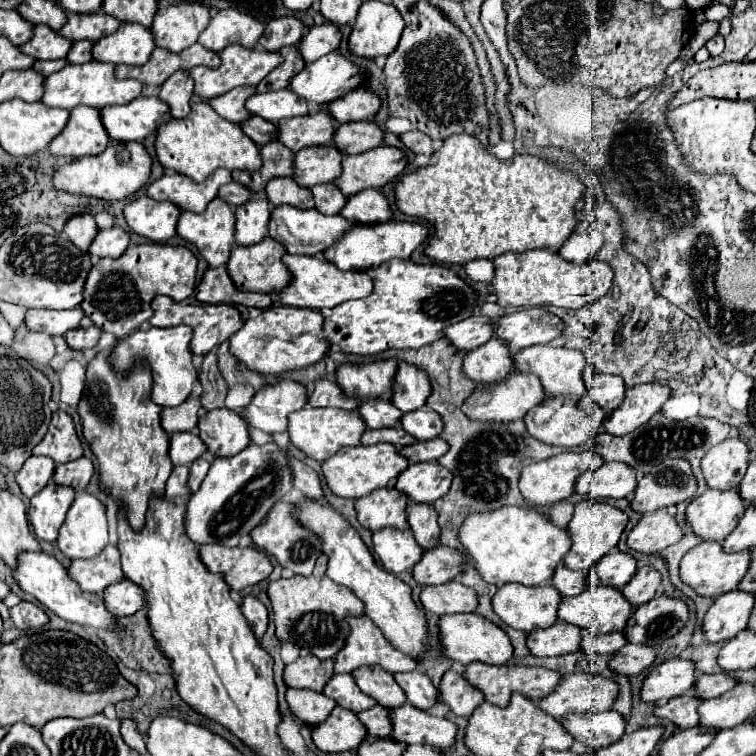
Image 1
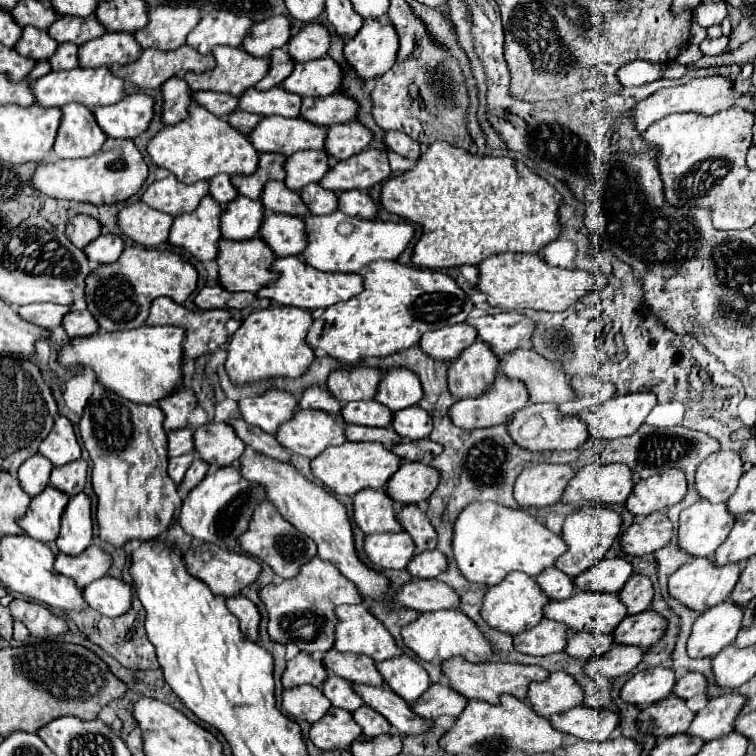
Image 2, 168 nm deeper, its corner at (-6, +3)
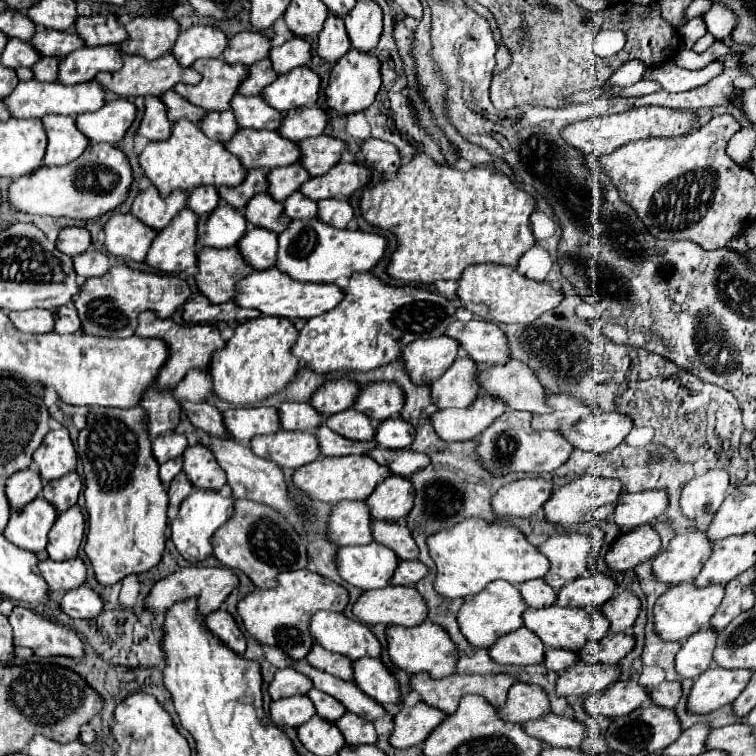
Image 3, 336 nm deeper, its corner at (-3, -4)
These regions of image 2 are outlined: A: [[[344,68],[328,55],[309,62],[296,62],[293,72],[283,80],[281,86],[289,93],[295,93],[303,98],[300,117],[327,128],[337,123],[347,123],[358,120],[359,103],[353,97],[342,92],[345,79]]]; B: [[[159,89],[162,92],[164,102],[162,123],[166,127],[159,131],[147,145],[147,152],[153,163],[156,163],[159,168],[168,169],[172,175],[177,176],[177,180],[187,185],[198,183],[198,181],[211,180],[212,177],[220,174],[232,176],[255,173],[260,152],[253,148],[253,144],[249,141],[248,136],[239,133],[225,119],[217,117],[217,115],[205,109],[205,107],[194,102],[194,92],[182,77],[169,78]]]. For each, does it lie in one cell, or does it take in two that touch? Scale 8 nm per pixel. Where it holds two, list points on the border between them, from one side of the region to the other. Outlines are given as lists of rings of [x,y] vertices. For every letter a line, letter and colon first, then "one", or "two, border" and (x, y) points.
A: two, border (340, 91), (335, 91), (329, 95), (307, 95), (303, 98)
B: two, border (193, 102), (187, 107), (188, 114), (184, 119), (166, 126)

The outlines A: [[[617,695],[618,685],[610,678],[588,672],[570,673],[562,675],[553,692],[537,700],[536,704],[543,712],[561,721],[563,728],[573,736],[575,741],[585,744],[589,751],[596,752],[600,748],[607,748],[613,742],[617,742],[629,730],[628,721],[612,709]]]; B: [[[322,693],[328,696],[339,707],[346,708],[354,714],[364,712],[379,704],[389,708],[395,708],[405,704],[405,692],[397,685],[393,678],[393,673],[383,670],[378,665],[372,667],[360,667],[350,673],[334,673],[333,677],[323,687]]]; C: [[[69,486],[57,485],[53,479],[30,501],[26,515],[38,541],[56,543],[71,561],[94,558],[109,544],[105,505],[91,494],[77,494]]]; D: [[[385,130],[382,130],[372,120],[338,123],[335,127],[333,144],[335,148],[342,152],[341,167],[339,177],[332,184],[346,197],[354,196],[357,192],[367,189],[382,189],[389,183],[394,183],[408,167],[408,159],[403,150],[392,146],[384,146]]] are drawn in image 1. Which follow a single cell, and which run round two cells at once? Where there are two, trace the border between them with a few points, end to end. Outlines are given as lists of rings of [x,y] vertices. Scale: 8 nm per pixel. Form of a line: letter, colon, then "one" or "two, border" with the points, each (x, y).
A: two, border (611, 709), (567, 714), (559, 720)
B: two, border (350, 673), (354, 683), (377, 703)
C: two, border (75, 498), (58, 528), (56, 542)
D: two, border (382, 145), (367, 149), (364, 152), (342, 155)

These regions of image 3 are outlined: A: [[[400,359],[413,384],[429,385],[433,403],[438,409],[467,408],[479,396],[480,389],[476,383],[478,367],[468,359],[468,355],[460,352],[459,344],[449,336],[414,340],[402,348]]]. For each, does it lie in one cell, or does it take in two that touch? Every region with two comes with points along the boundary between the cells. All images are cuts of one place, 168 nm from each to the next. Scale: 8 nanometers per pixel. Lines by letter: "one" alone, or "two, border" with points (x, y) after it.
A: two, border (461, 353), (436, 379), (428, 384)

